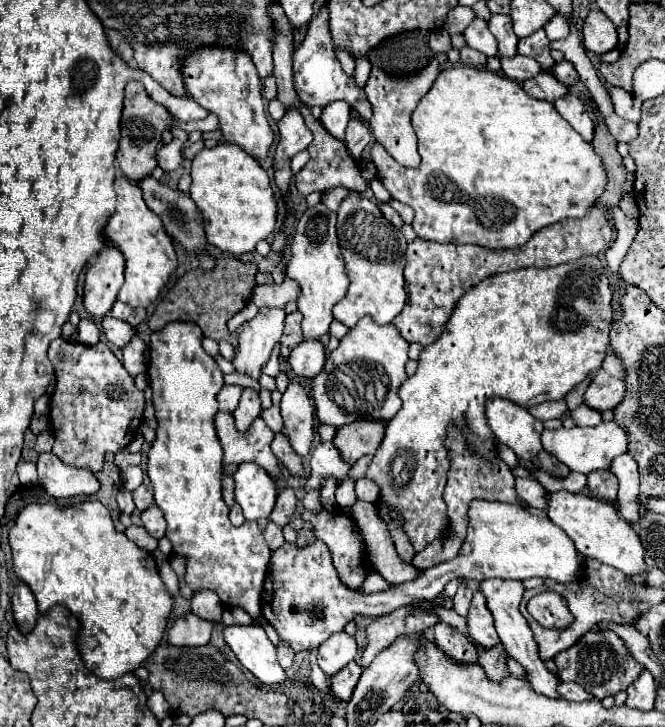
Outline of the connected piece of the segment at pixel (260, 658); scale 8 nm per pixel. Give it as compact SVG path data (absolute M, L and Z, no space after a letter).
M260 624L226 626L224 640L240 664L262 684L280 684L286 680L286 674L276 660L276 646L268 640Z

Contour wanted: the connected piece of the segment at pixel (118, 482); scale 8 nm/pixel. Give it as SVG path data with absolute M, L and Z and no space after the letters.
M108 454L106 460L104 460L102 472L96 474L96 478L98 478L98 482L100 482L100 490L98 490L98 494L96 494L96 500L100 500L100 502L110 510L110 514L112 514L112 518L114 518L114 522L116 522L116 528L122 532L124 526L122 526L120 520L118 520L120 510L118 510L118 504L116 504L116 494L118 494L120 488L122 488L122 478L120 478L120 470L112 464L112 460L114 460L114 456Z

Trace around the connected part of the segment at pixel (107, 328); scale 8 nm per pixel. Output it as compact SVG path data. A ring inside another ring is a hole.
M106 316L102 320L102 332L104 332L104 336L108 338L110 344L122 348L134 336L136 330L132 326L128 326L124 320L116 320L112 316Z

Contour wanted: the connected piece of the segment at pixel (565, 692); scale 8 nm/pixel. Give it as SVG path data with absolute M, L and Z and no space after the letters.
M560 682L556 692L560 694L562 700L568 700L568 702L586 702L586 700L592 698L592 696L590 696L584 688L580 688L576 682Z

